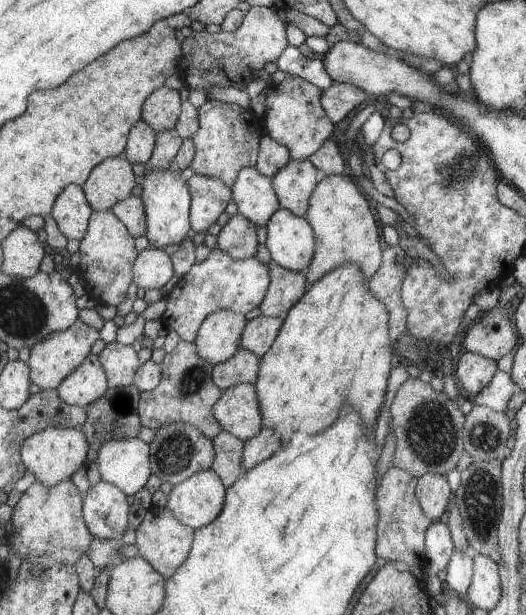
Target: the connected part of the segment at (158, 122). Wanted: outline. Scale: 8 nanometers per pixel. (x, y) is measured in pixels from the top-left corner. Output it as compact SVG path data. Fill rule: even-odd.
M166 86L154 90L152 96L145 101L141 119L158 132L174 130L181 116L178 93Z

